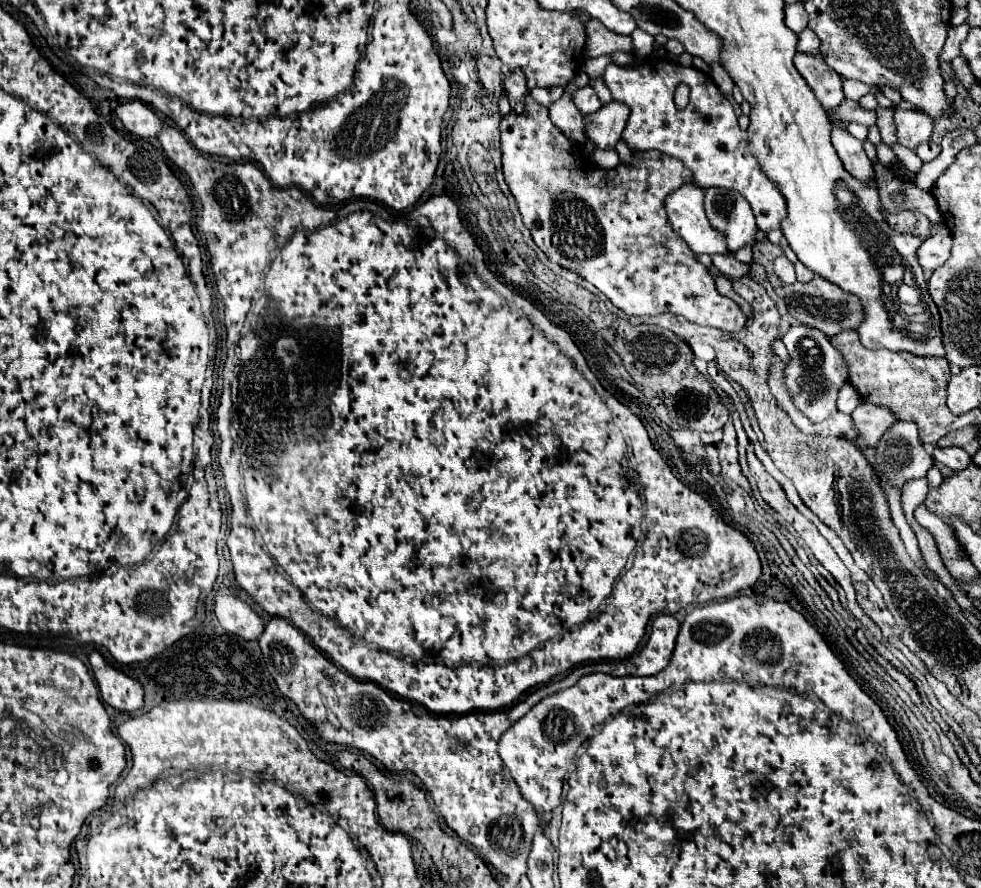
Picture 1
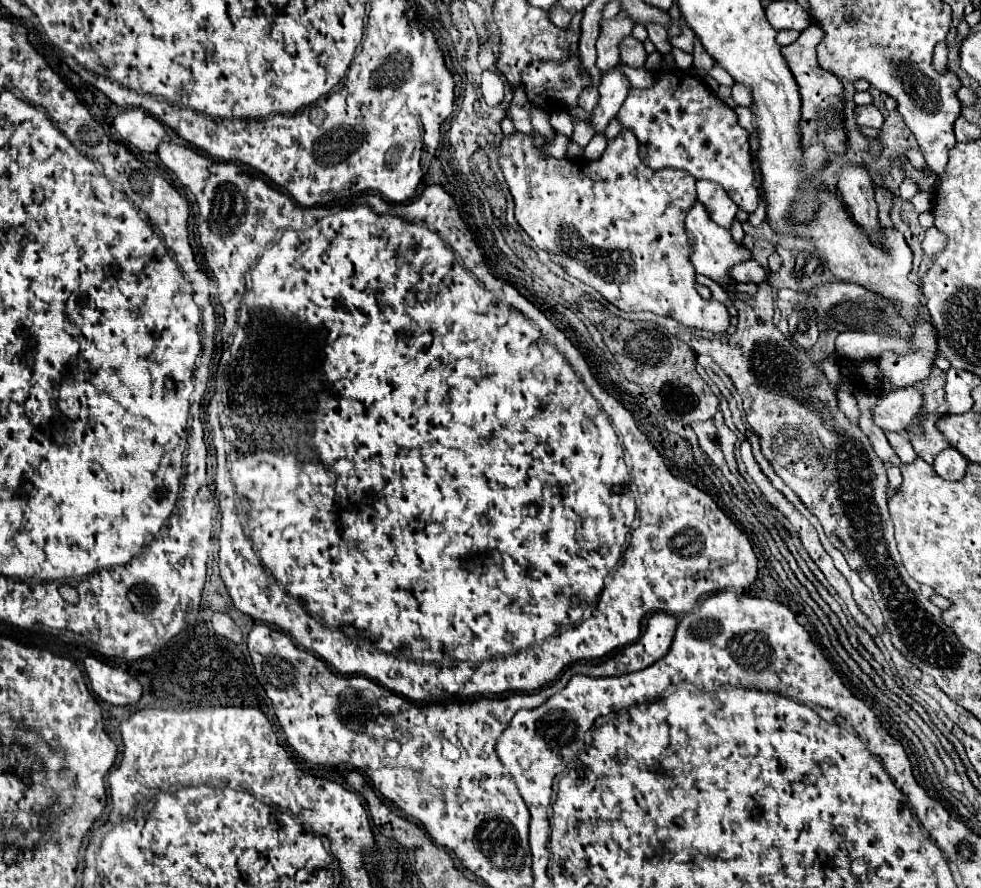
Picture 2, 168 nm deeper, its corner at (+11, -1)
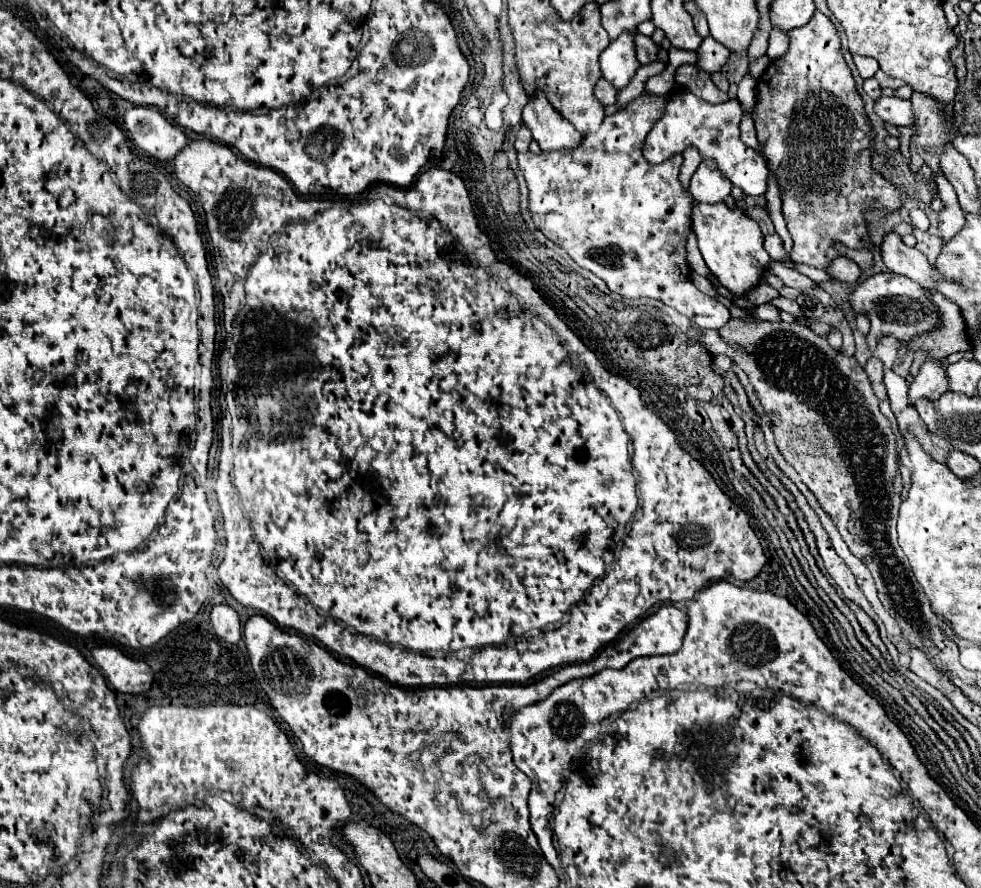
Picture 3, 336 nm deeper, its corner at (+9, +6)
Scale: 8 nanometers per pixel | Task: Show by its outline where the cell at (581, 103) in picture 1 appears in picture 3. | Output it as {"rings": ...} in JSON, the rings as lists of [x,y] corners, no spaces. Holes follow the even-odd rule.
{"rings":[[[601,78],[595,86],[595,96],[607,106],[607,104],[615,104],[617,102],[617,90],[613,88],[611,82],[607,82],[605,78]]]}

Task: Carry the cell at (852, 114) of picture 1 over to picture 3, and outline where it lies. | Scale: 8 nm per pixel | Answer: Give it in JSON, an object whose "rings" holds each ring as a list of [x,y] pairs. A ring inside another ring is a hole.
{"rings":[[[883,96],[875,102],[875,112],[881,120],[895,124],[895,126],[913,126],[913,110],[909,100],[901,100],[897,96]]]}

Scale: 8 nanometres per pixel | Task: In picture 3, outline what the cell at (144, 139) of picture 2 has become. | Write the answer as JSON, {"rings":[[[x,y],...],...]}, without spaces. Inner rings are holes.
{"rings":[[[131,108],[125,126],[135,144],[159,160],[173,160],[187,146],[187,136],[155,108]]]}

